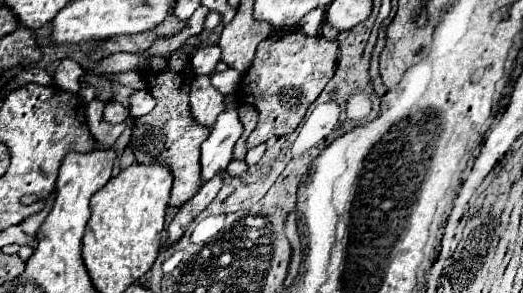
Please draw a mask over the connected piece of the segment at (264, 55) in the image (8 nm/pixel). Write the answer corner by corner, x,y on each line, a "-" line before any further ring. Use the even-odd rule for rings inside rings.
291,31
283,33
281,39
261,41
253,65
243,75
235,93
237,101
251,103
259,113
259,123
247,139
249,149
269,141
271,137
283,137
297,129
309,105
319,97
327,81
333,77
337,49
339,43
325,39
321,33
309,37
301,31

